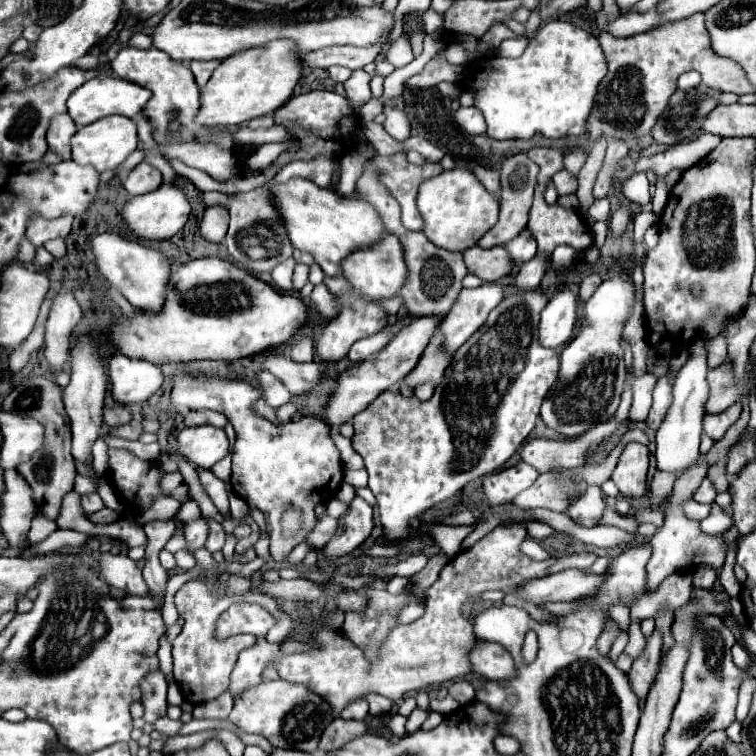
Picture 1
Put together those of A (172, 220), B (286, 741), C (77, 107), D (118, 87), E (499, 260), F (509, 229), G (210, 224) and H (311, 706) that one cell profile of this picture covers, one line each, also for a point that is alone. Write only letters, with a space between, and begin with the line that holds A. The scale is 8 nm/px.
A
B H
C D
E
F
G

